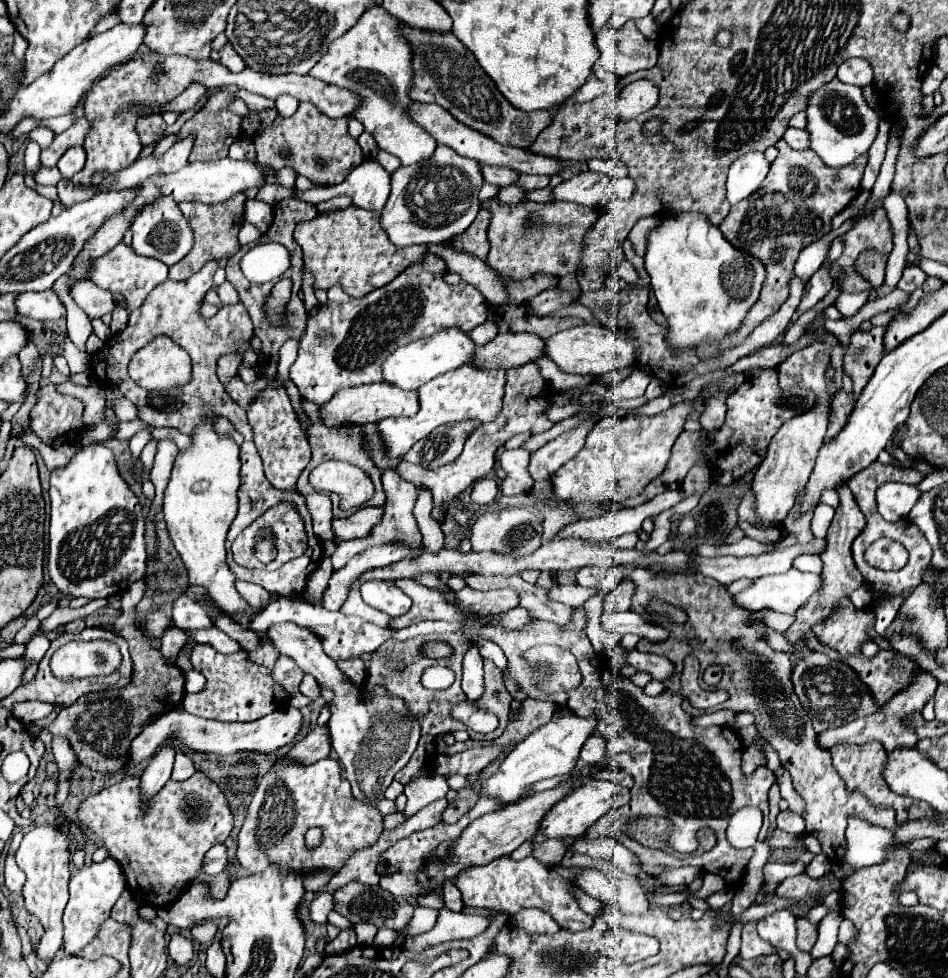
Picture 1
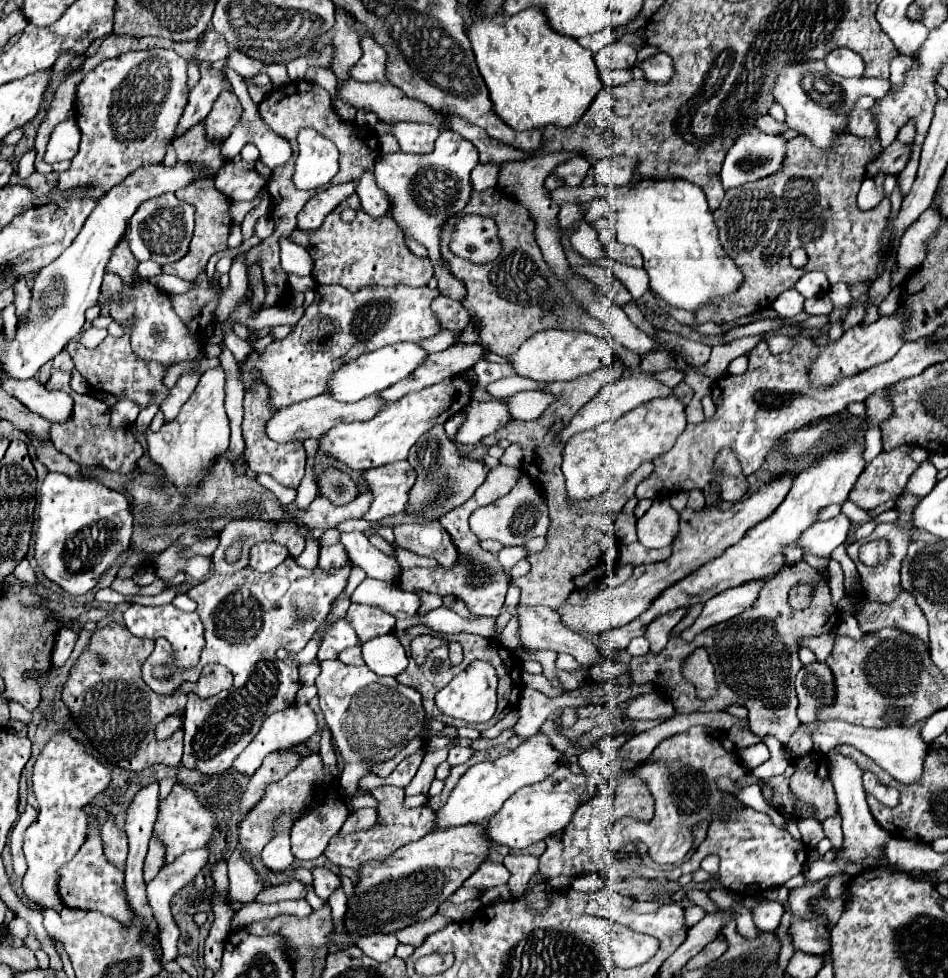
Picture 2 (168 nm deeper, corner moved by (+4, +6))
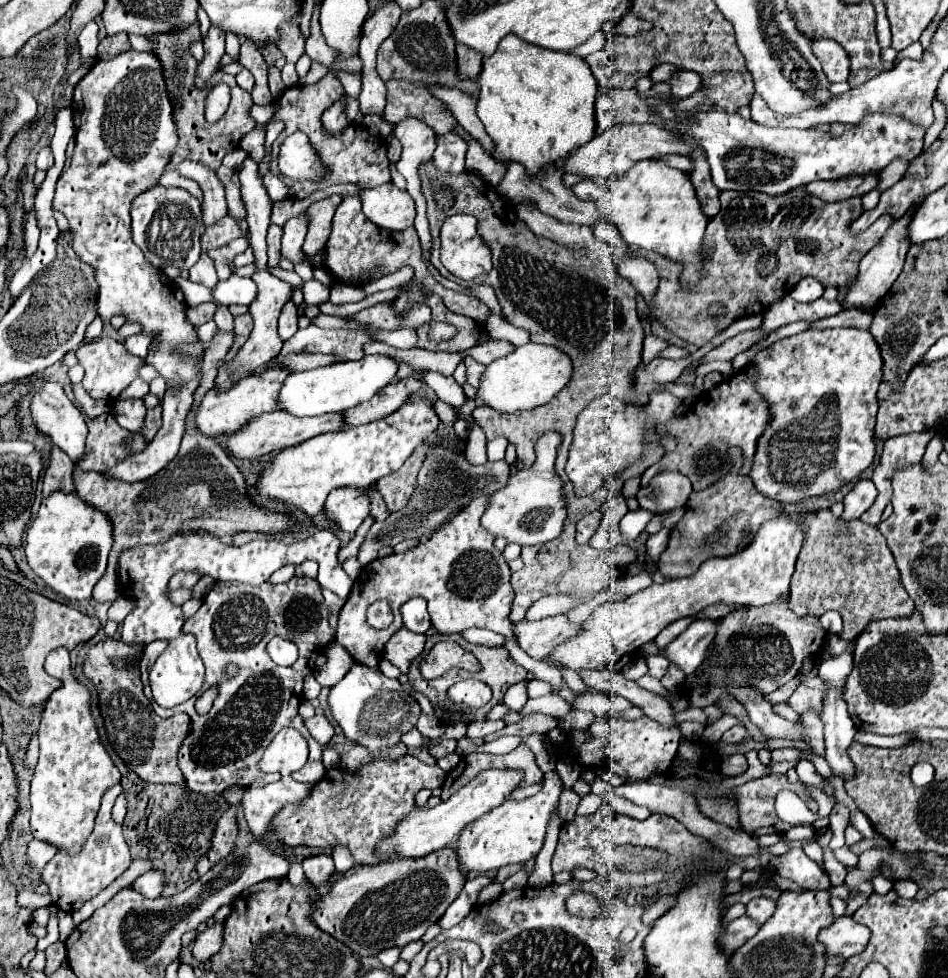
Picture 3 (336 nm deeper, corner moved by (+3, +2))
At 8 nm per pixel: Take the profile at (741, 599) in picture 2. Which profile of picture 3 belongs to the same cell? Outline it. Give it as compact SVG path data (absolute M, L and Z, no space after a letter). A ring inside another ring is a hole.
M697 619L691 623L677 639L673 639L661 655L669 659L669 663L677 665L685 675L691 675L699 669L705 659L705 651L715 637L717 621L713 619Z

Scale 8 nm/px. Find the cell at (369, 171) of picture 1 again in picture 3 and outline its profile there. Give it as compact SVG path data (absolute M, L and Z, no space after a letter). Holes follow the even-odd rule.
M393 183L361 191L363 213L381 229L405 231L415 221L415 201L407 191L397 189Z

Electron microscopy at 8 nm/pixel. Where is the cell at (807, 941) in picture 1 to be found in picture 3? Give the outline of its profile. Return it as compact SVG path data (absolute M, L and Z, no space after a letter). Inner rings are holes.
M841 917L835 919L835 923L821 931L819 941L827 947L827 955L843 955L853 957L865 949L869 943L869 929L865 925L859 925L853 921L853 917Z

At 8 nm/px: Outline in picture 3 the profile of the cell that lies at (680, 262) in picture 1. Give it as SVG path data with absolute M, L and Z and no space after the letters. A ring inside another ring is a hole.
M643 159L627 169L619 179L611 179L603 185L597 209L605 221L613 223L621 237L629 241L633 249L657 251L677 263L681 263L685 285L701 279L705 257L701 255L703 233L709 219L703 215L701 205L695 197L695 189L689 175L681 169L669 167L659 159Z

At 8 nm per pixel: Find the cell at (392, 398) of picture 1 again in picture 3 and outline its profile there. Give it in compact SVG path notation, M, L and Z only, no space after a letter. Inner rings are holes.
M273 411L273 413L263 413L261 417L249 419L247 425L243 425L239 431L225 435L225 447L233 457L257 459L261 455L299 445L301 441L307 441L315 435L321 435L327 431L341 431L341 429L343 429L343 421L339 413L325 413L317 417L293 417L283 411Z

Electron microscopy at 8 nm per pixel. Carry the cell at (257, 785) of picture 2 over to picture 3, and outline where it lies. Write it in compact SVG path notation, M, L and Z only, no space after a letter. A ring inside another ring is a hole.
M229 807L221 819L215 825L213 837L211 837L211 847L209 851L197 861L197 873L205 875L215 863L219 863L223 857L229 855L229 851L235 847L237 839L237 819L235 819L235 807Z

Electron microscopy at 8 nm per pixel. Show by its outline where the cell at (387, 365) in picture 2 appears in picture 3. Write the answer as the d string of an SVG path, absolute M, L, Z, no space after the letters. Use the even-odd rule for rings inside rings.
M367 355L359 361L347 361L329 367L319 367L313 371L291 373L277 395L277 409L295 417L341 413L363 401L369 401L379 389L393 381L397 381L397 363L387 355Z

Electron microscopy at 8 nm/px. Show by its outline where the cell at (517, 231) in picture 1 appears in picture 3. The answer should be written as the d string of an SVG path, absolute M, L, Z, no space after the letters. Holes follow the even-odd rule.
M453 215L441 227L441 263L457 279L471 281L491 269L491 251L477 233L477 219Z

